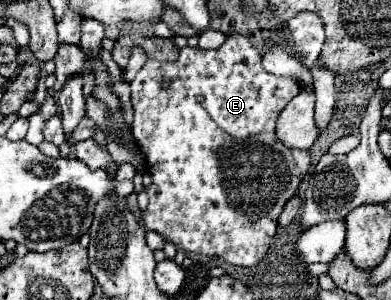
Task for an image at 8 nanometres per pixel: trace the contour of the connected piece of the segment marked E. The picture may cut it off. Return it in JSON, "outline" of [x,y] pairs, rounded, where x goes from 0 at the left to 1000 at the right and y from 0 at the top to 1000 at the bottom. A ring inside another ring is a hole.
{"outline":[[[593,113],[593,120],[583,120],[583,133],[558,167],[517,167],[517,160],[486,160],[486,153],[465,160],[450,213],[409,213],[404,200],[379,200],[358,227],[348,260],[332,273],[338,353],[343,353],[338,447],[343,447],[348,473],[353,473],[353,487],[363,493],[363,507],[373,513],[379,573],[384,573],[389,607],[394,607],[394,613],[384,613],[373,627],[384,680],[363,707],[363,733],[368,733],[373,767],[394,767],[394,773],[414,780],[430,807],[440,807],[450,827],[471,833],[476,847],[501,840],[501,847],[573,860],[583,880],[604,880],[604,887],[655,887],[675,860],[675,847],[685,840],[685,820],[691,820],[691,807],[696,807],[696,793],[706,780],[711,727],[716,727],[716,707],[721,707],[726,680],[757,647],[772,593],[783,587],[783,573],[793,560],[798,527],[793,527],[788,500],[737,493],[721,473],[711,473],[711,460],[706,460],[706,393],[716,387],[726,353],[767,307],[767,273],[757,260],[716,260],[716,253],[685,247],[670,227],[670,187],[675,187],[675,173],[655,167],[624,120]],[[419,253],[435,267],[430,293],[409,293]],[[593,487],[598,487],[598,513],[563,513],[568,500],[583,500]]]}

